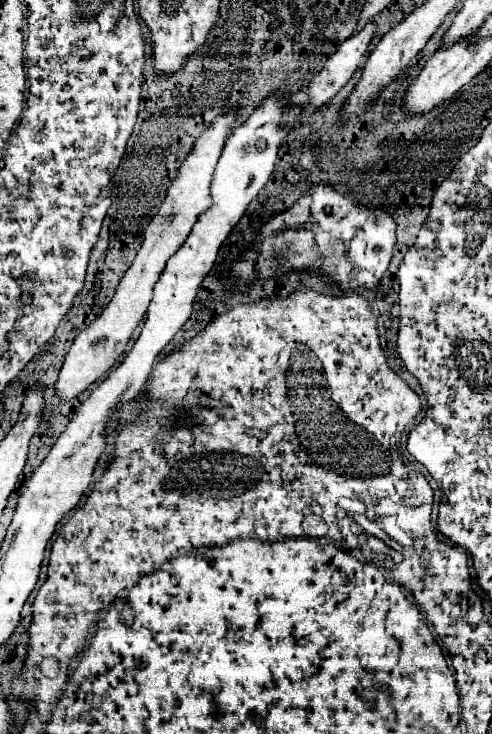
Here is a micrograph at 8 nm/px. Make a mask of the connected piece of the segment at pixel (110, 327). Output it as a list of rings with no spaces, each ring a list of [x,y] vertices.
[[[232,111],[232,113],[224,113],[222,117],[214,119],[210,129],[204,131],[200,135],[200,139],[196,141],[192,153],[182,161],[178,177],[172,181],[168,195],[166,195],[162,207],[158,209],[158,215],[148,225],[148,229],[144,233],[142,249],[138,251],[132,267],[126,271],[126,275],[118,283],[112,301],[106,305],[102,315],[94,323],[90,323],[86,329],[82,329],[80,335],[74,339],[74,343],[64,359],[64,365],[60,369],[58,381],[54,385],[54,389],[56,389],[54,393],[58,399],[64,399],[64,401],[76,399],[88,385],[92,385],[94,381],[104,377],[112,369],[112,365],[118,361],[118,357],[124,353],[126,343],[132,337],[132,331],[138,327],[138,323],[146,315],[148,303],[152,299],[152,289],[164,271],[164,263],[180,249],[180,245],[188,237],[192,225],[196,223],[198,215],[204,209],[208,209],[208,205],[212,203],[210,181],[214,175],[216,161],[224,149],[226,133],[232,127],[236,117],[238,117],[238,113]]]

